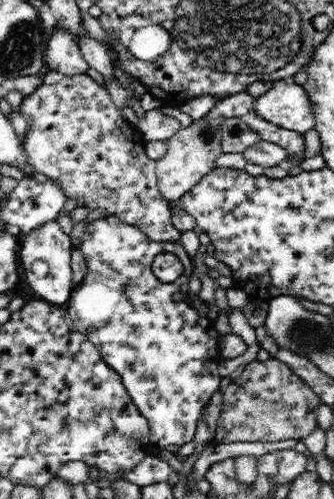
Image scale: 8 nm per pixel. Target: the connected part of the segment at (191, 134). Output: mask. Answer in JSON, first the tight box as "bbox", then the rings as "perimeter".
{"bbox":[156,109,225,201],"perimeter":[[[211,109],[204,117],[195,120],[187,127],[182,127],[167,142],[167,153],[156,161],[157,185],[163,198],[167,201],[178,201],[204,175],[214,168],[217,157],[223,153],[221,147],[220,128],[225,117]]]}

